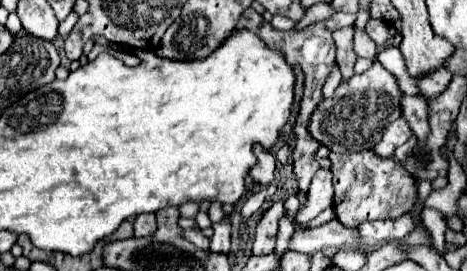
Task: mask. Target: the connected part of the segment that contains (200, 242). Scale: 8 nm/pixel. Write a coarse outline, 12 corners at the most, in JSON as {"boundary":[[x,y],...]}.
{"boundary":[[188,228],[184,238],[196,248],[206,250],[210,240],[200,228]]}

